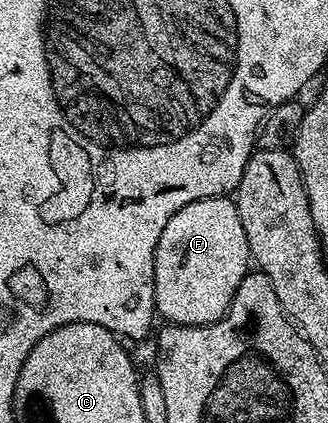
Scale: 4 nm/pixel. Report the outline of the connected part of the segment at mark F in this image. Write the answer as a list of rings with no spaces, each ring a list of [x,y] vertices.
[[[230,196],[197,199],[177,211],[165,223],[155,248],[155,312],[172,325],[214,325],[221,320],[249,271],[251,252],[241,227],[241,215]]]

